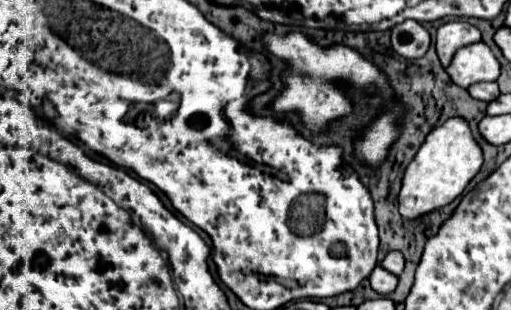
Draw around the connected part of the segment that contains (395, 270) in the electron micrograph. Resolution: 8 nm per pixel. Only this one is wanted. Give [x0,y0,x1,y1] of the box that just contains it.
[379,251,405,277]

